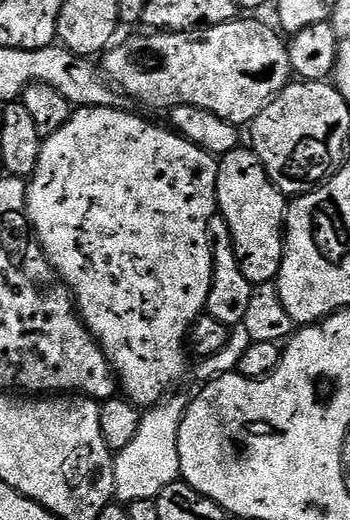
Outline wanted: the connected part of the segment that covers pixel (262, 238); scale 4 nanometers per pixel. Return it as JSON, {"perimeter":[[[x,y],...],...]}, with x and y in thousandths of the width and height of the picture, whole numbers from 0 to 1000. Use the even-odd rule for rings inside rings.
{"perimeter":[[[686,281],[640,296],[620,317],[620,406],[669,460],[674,496],[686,504],[686,519],[697,519],[697,535],[723,548],[791,540],[817,463],[817,371],[786,358],[777,342],[766,342],[743,304],[711,283]]]}

